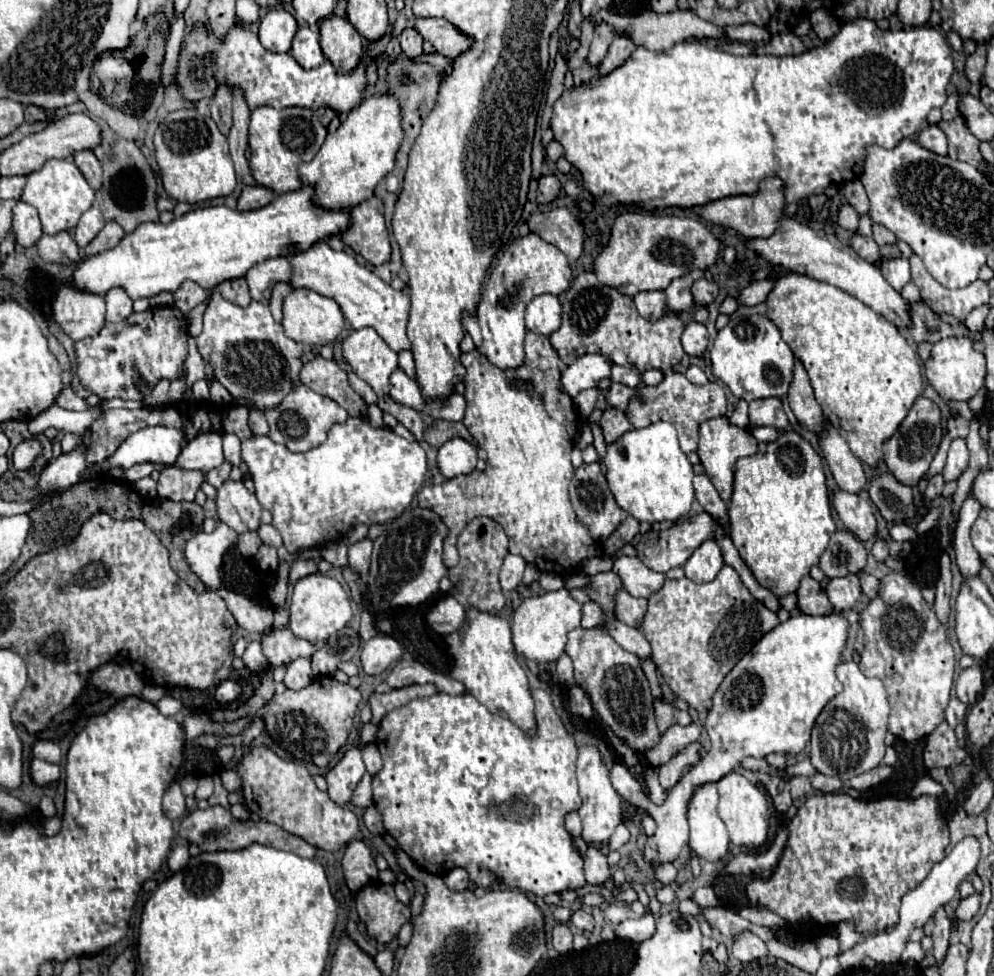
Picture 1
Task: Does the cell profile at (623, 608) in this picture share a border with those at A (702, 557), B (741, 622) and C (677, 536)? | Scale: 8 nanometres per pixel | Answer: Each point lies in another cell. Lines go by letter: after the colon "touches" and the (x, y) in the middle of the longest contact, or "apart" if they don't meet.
A: apart
B: touches (644, 612)
C: apart

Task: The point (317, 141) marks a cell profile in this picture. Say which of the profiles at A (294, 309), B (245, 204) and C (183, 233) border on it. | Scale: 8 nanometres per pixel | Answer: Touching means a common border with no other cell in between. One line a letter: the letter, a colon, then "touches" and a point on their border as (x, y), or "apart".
A: apart
B: touches (267, 187)
C: touches (290, 191)

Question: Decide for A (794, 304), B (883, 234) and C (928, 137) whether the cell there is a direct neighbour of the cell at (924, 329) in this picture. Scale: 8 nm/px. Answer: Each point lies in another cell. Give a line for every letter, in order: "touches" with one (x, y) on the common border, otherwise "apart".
A: touches (911, 342)
B: apart
C: apart

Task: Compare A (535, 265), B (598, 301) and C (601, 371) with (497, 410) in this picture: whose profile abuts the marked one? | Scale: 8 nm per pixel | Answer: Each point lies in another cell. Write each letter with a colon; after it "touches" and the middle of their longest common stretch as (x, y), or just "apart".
A: touches (505, 368)
B: touches (556, 351)
C: touches (560, 386)

